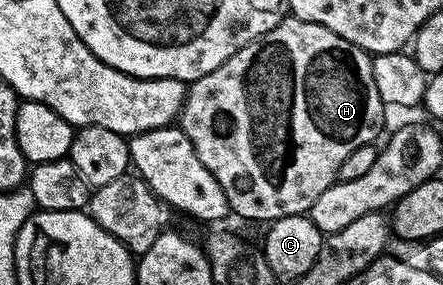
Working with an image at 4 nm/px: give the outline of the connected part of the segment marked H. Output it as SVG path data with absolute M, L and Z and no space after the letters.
M287 17L280 21L280 25L276 25L276 29L268 29L268 33L256 37L248 45L232 53L232 57L228 57L228 61L224 61L220 69L212 69L212 73L189 84L186 100L182 102L181 129L188 141L192 141L196 157L204 161L204 169L208 169L208 173L212 173L212 177L220 181L220 189L224 189L224 197L228 197L228 205L235 216L238 214L242 219L255 219L256 222L265 224L280 217L307 214L316 197L320 197L320 193L324 193L324 189L328 189L337 180L338 170L345 158L355 149L360 149L360 145L377 140L378 130L382 127L384 104L376 89L376 77L372 77L373 64L369 51L352 45L352 41L344 41L344 37L332 33L332 29L324 29L324 25L316 25L312 21Z

